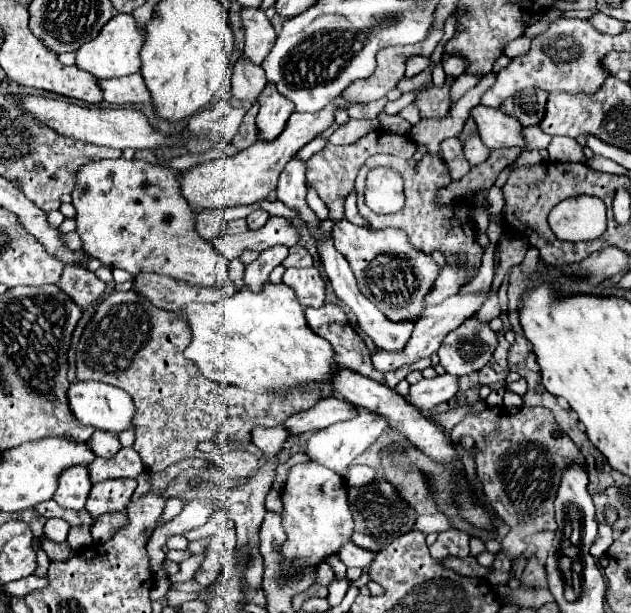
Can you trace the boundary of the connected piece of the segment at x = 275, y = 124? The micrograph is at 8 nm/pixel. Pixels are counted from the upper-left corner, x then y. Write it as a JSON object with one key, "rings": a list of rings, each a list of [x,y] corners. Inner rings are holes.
{"rings":[[[265,85],[259,97],[259,115],[257,115],[257,139],[259,141],[273,141],[283,129],[293,113],[295,105],[279,95],[275,85]]]}

